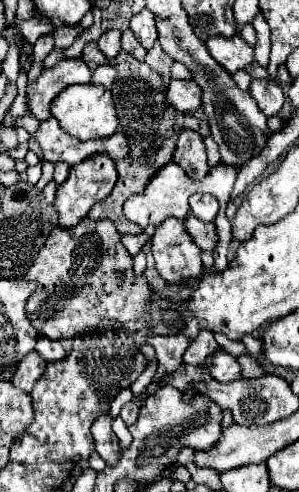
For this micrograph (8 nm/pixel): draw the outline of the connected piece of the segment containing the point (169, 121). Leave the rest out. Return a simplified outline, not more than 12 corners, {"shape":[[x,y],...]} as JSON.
{"shape":[[120,51],[110,89],[128,155],[118,183],[88,217],[140,235],[122,211],[172,161],[182,129],[206,119],[178,113],[166,83]]}

